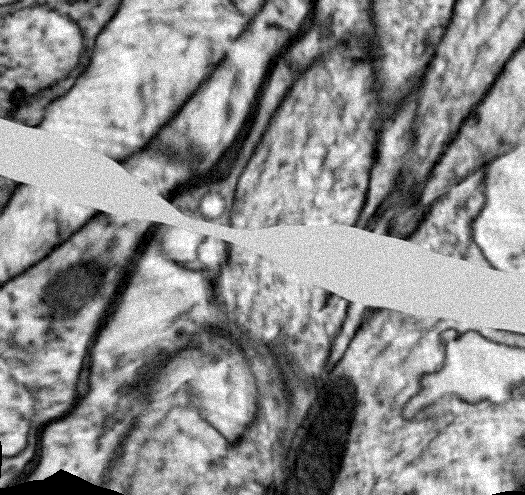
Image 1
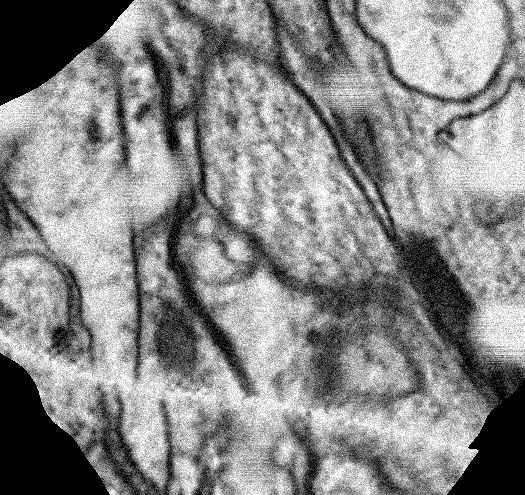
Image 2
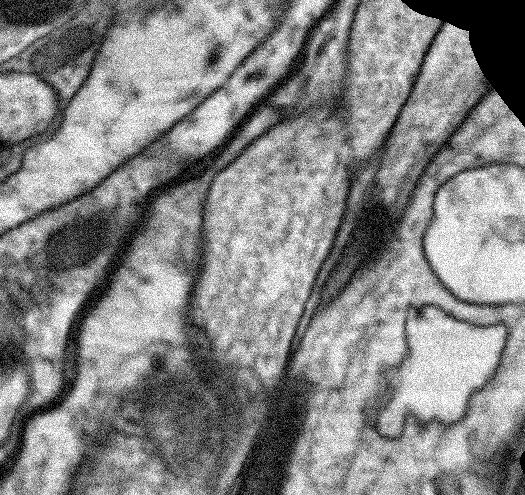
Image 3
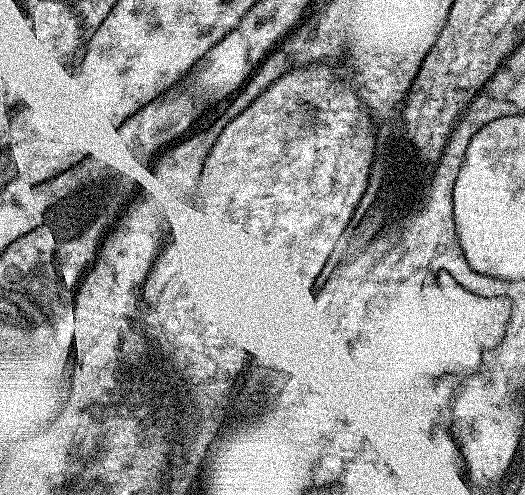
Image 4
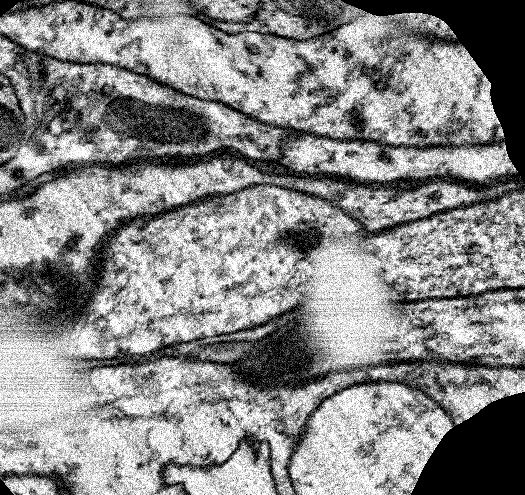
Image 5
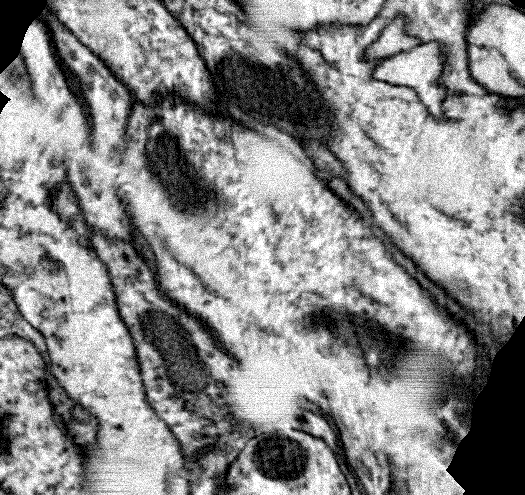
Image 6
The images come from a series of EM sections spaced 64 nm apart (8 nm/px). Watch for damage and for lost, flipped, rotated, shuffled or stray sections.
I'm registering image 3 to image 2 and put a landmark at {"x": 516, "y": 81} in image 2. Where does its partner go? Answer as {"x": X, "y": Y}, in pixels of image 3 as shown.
{"x": 507, "y": 325}

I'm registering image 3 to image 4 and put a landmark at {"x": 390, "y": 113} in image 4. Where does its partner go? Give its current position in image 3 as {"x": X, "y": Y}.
{"x": 363, "y": 174}

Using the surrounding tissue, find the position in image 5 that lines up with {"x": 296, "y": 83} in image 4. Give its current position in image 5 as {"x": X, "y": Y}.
{"x": 327, "y": 211}

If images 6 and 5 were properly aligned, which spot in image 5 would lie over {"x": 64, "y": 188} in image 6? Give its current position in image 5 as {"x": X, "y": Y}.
{"x": 354, "y": 136}

